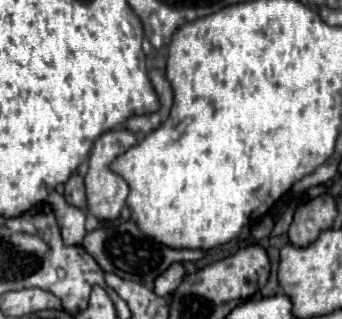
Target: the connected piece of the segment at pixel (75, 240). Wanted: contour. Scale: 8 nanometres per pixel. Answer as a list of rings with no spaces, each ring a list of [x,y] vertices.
[[[50,192],[48,196],[50,206],[54,208],[56,220],[60,224],[62,230],[62,240],[66,246],[80,246],[84,240],[84,222],[86,222],[86,214],[80,208],[70,206],[64,196],[60,196],[58,192]]]

